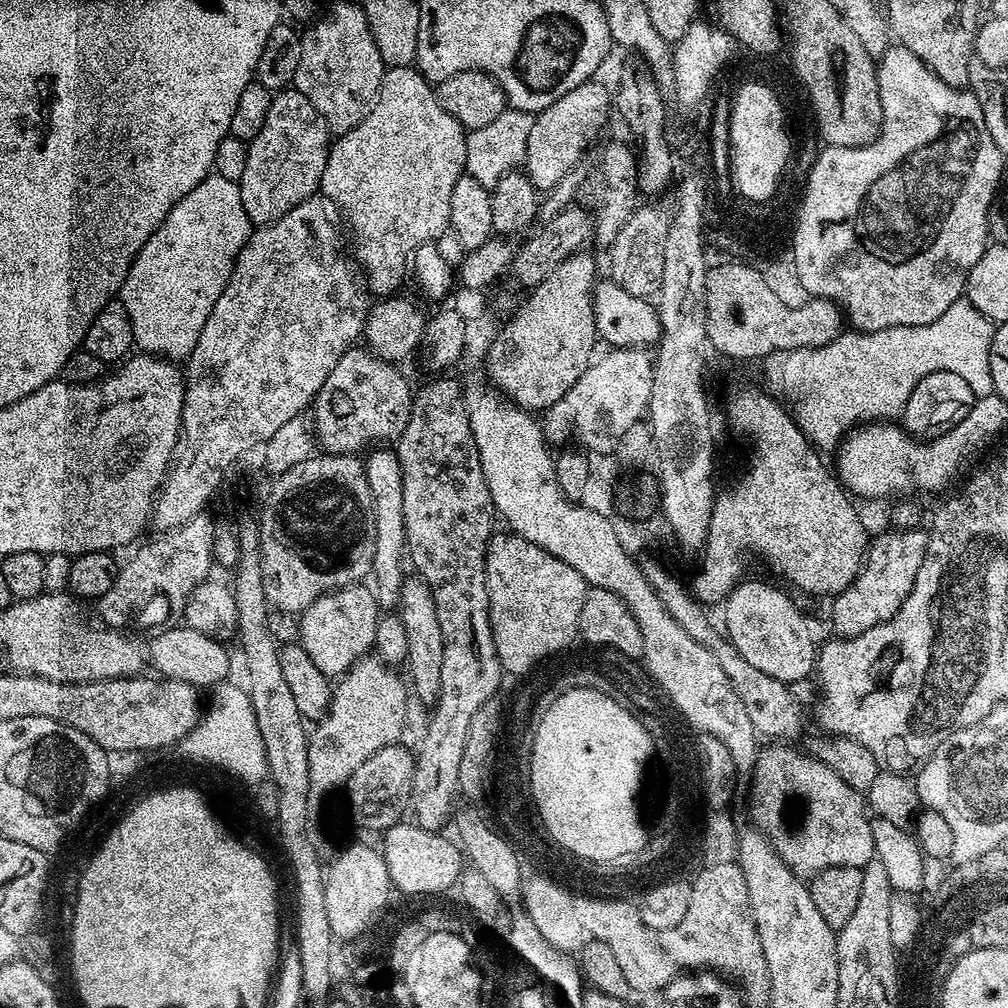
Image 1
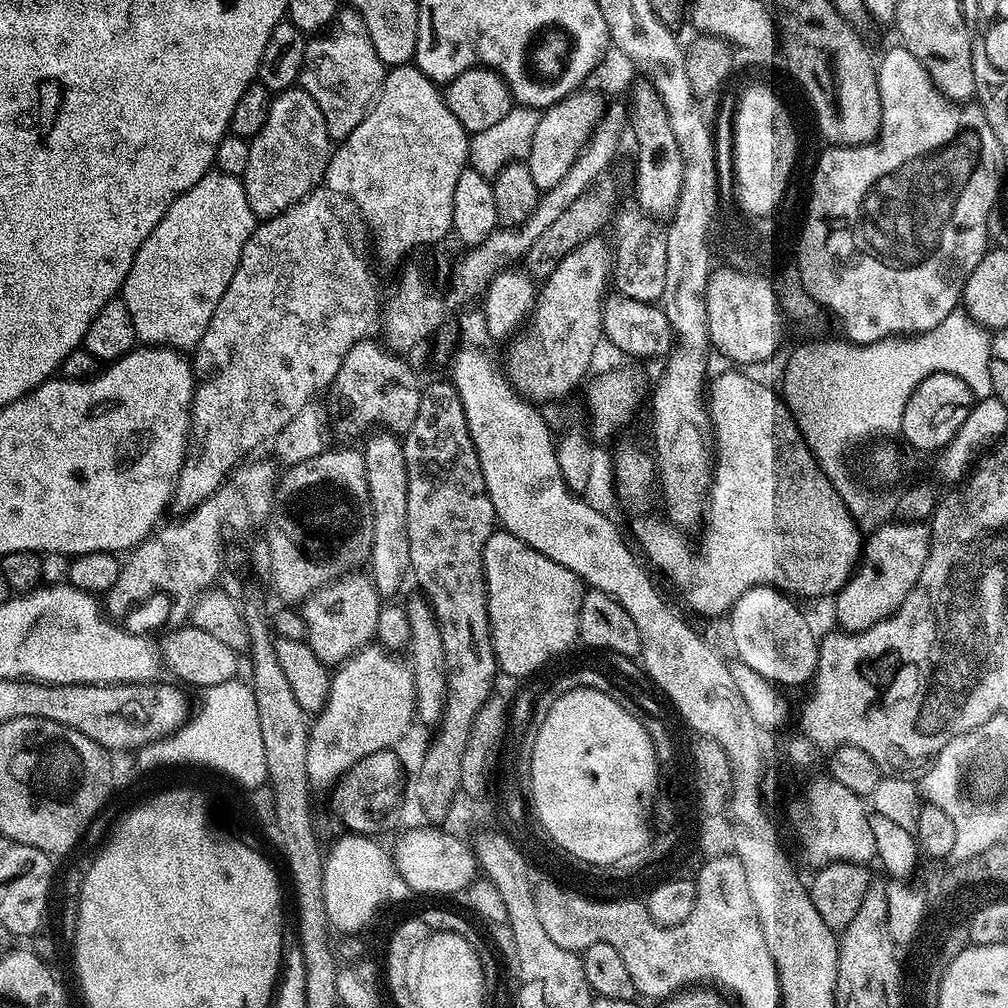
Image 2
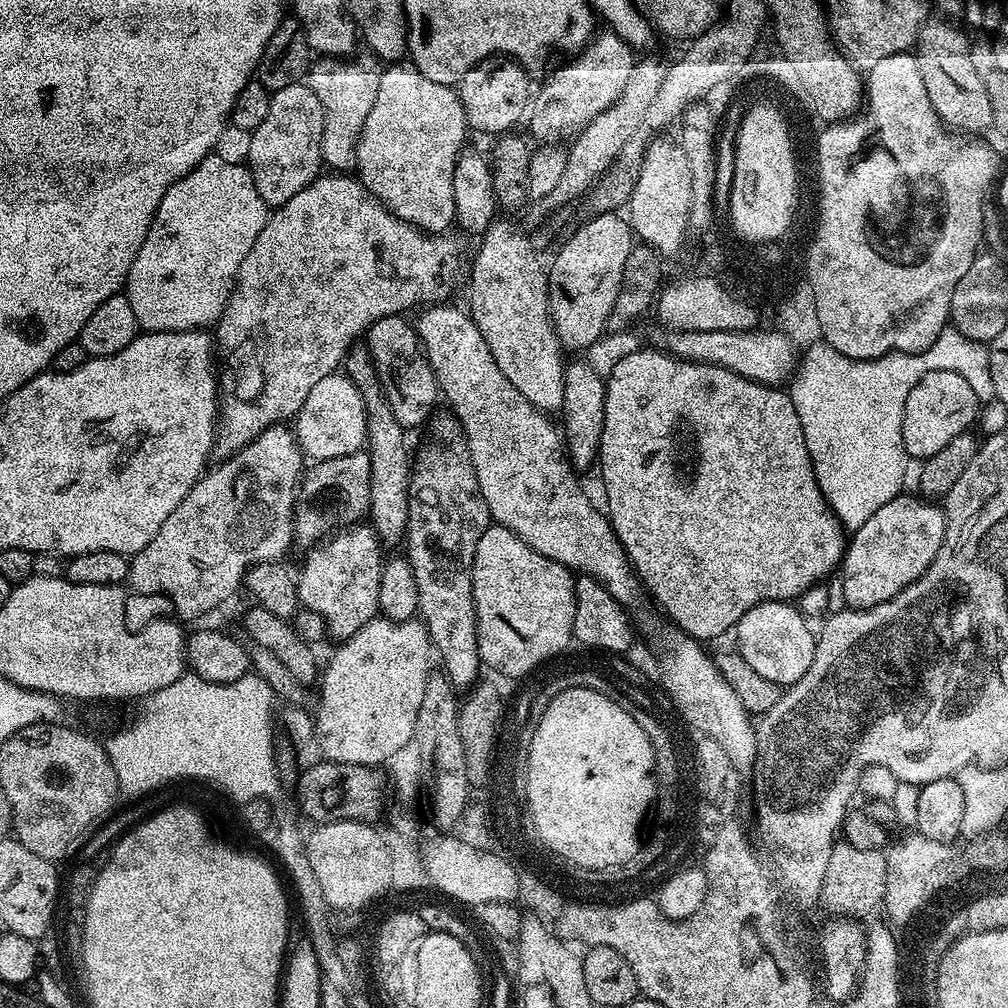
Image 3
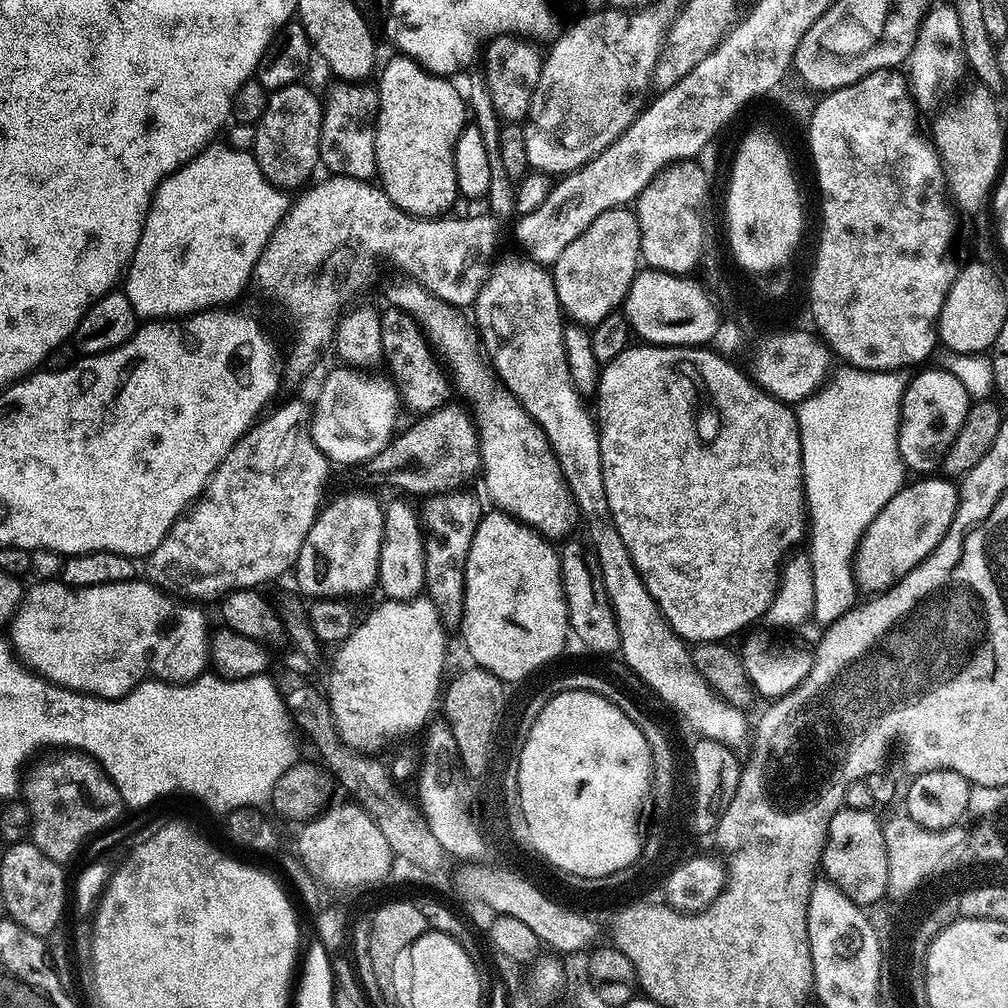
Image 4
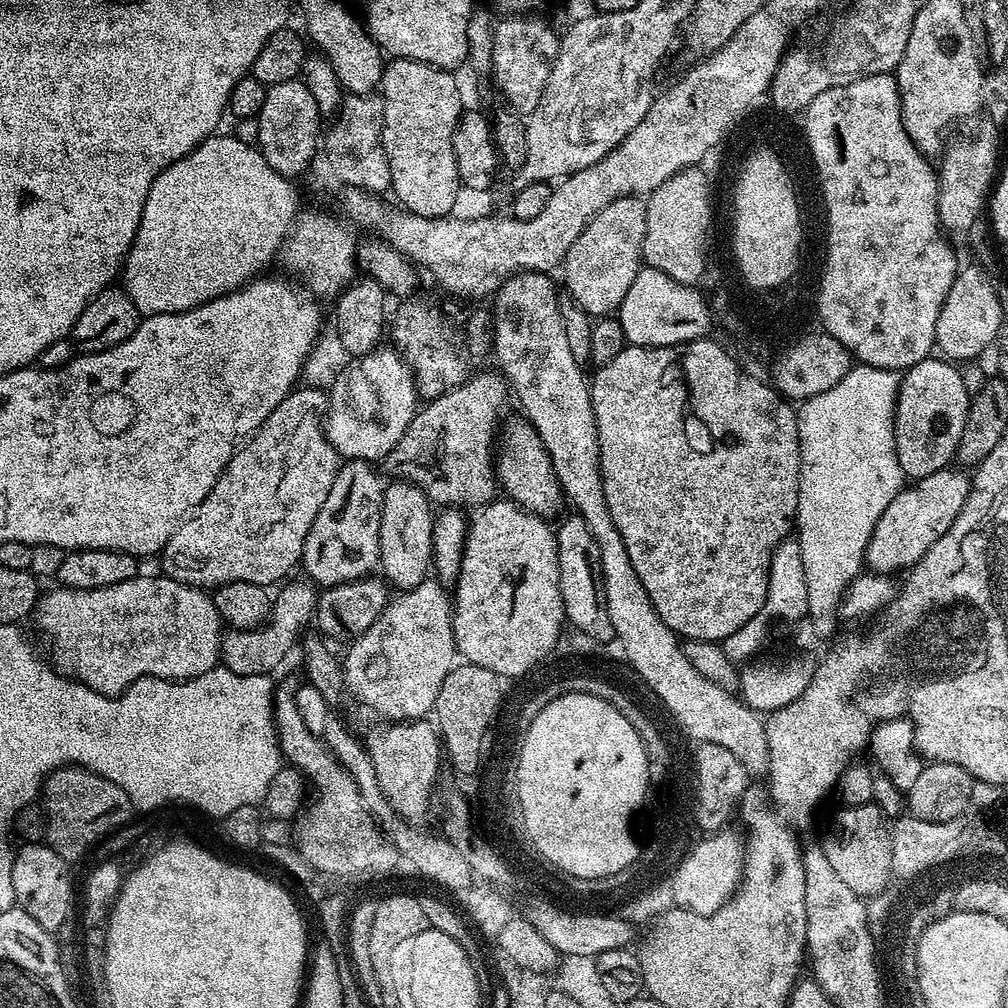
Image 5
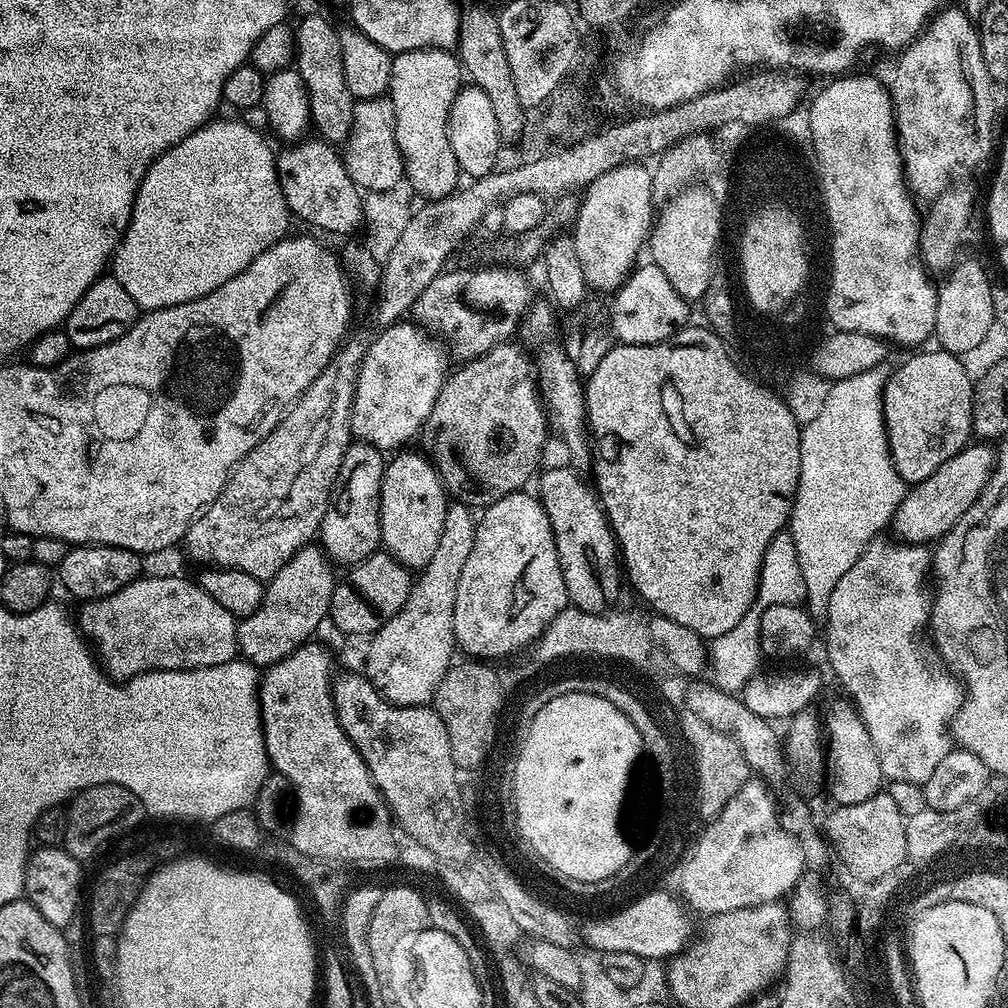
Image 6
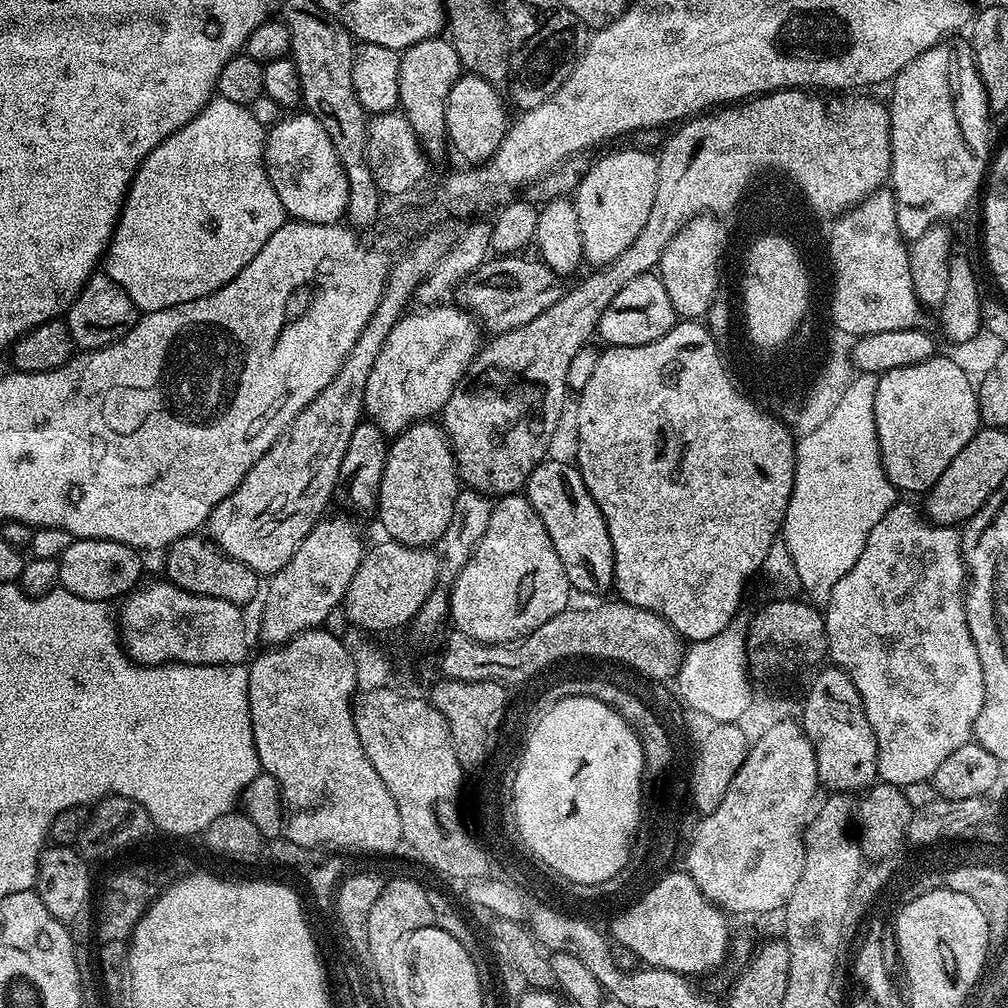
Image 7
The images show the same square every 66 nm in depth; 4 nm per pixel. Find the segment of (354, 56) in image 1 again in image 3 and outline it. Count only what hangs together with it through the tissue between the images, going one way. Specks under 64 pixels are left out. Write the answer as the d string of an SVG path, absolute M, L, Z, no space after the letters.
M320 58L309 67L306 83L318 94L322 102L324 125L322 126L323 163L332 170L348 170L356 158L356 143L360 141L362 126L374 110L374 98L378 98L378 82L381 65L375 59Z

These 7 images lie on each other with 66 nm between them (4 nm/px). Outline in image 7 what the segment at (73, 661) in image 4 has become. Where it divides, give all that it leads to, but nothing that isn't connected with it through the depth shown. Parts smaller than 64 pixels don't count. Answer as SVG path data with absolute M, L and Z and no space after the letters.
M163 582L164 584L152 584L149 588L140 586L135 589L119 605L118 608L118 627L120 630L120 642L124 645L124 651L128 654L129 660L135 660L138 664L244 664L249 659L248 656L248 628L244 625L244 616L241 605L231 604L222 598L210 598L209 596L199 596L198 594L190 594L186 590L182 590L178 585L171 582Z

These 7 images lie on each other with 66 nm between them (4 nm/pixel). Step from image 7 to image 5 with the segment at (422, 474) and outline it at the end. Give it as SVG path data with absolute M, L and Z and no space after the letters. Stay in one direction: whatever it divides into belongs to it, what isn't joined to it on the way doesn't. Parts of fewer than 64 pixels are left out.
M392 482L384 489L384 505L380 507L380 563L383 579L393 589L417 588L429 575L432 557L433 501L416 485Z

